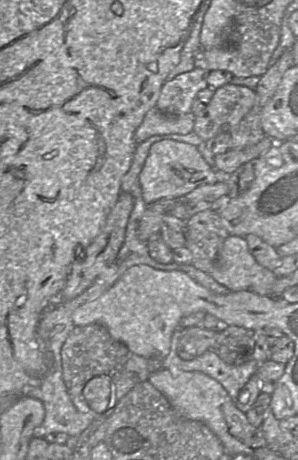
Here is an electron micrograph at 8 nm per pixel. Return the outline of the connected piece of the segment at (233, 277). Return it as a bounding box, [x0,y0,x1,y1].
[208,235,277,296]

